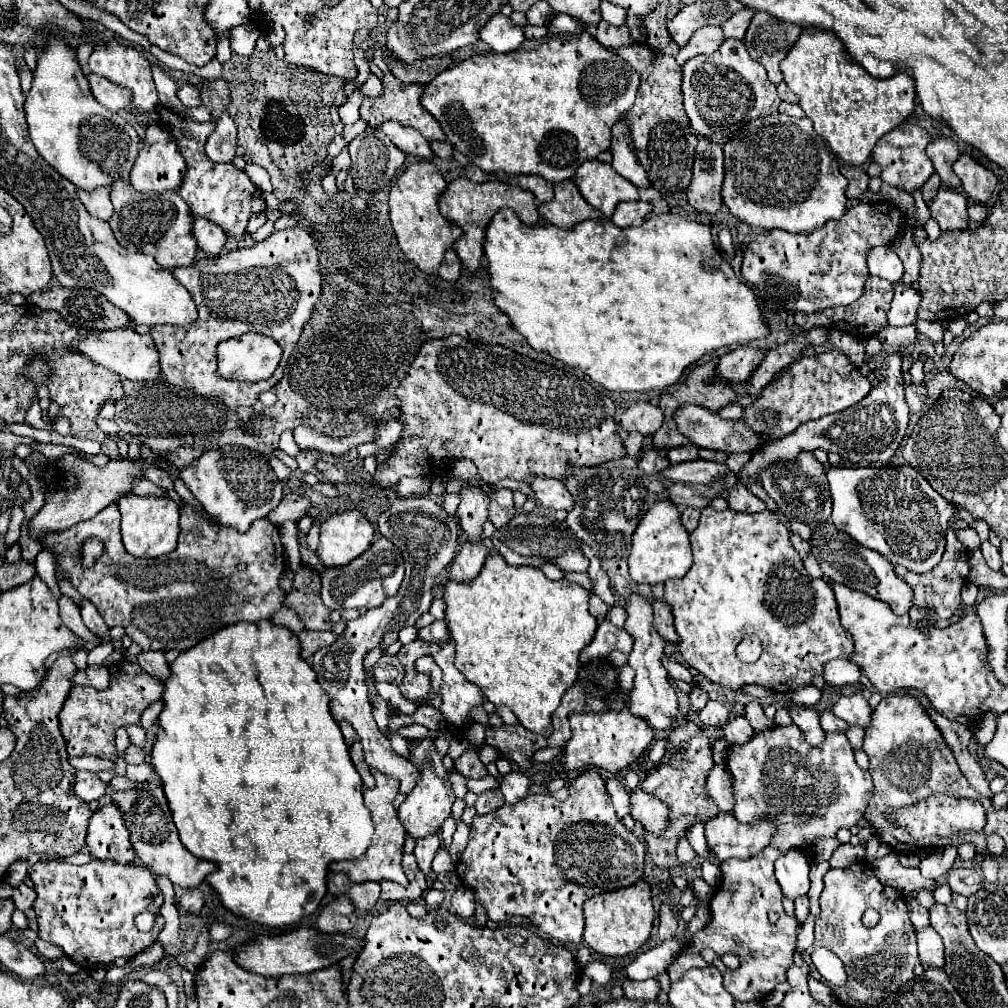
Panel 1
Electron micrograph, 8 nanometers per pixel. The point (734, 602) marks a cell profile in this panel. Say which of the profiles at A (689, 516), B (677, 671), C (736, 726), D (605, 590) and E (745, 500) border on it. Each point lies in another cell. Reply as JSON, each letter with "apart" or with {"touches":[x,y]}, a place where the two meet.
{"A":{"touches":[698,522]},"B":{"touches":[688,667]},"C":"apart","D":"apart","E":{"touches":[746,512]}}

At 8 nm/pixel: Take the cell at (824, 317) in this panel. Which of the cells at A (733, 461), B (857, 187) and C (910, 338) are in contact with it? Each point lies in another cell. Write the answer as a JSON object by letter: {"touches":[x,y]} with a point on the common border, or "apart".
{"A":"apart","B":"apart","C":{"touches":[879,329]}}

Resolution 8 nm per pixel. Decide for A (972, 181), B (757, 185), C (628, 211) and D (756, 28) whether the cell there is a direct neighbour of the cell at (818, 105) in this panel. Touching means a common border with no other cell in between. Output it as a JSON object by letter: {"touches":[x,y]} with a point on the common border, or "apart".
{"A":"apart","B":{"touches":[823,139]},"C":"apart","D":{"touches":[786,55]}}

